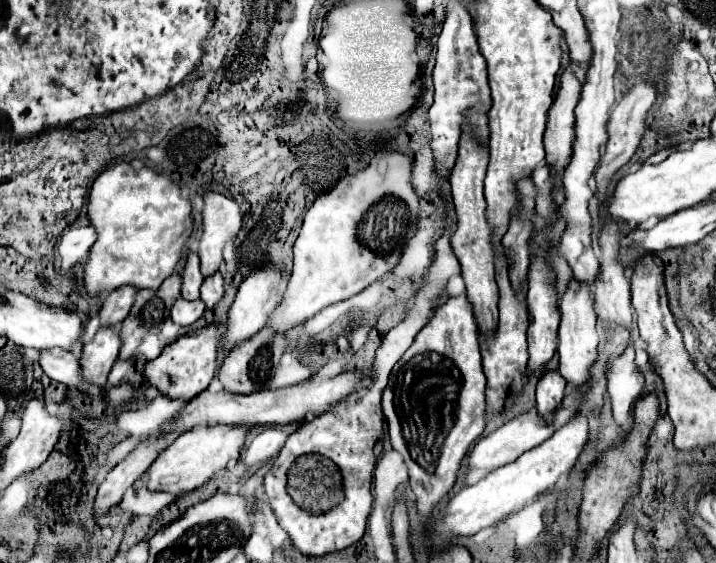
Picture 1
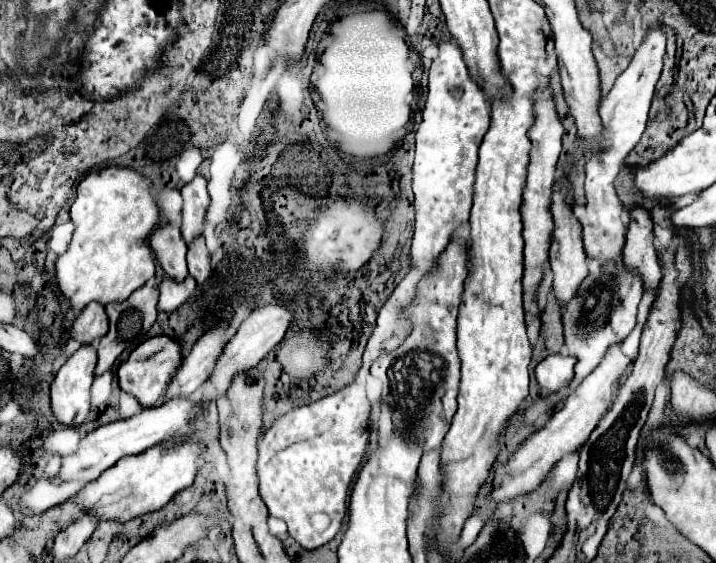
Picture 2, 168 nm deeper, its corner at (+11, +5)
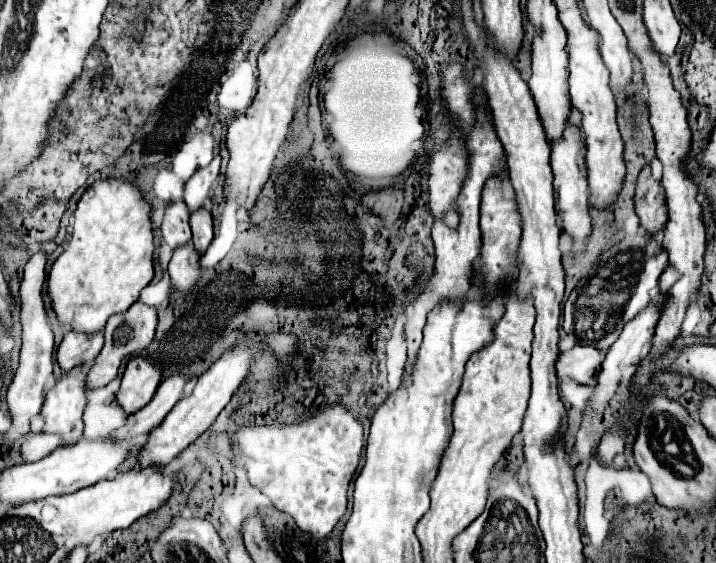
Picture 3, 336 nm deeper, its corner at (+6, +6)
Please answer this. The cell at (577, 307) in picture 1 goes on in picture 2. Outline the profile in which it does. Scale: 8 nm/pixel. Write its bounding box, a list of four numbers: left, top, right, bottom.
[550,185,588,309]

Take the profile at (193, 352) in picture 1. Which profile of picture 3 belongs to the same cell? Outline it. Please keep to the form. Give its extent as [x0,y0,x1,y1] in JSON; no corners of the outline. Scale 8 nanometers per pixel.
[115,358,161,414]

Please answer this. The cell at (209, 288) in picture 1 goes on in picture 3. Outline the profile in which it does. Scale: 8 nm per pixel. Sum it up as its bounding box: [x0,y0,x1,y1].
[191,208,213,254]

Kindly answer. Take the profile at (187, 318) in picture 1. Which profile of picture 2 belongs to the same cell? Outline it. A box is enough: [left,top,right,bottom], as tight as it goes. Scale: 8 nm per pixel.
[158,277,196,313]

